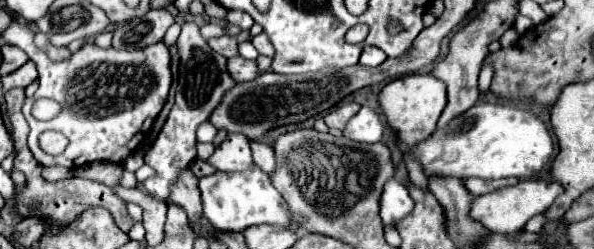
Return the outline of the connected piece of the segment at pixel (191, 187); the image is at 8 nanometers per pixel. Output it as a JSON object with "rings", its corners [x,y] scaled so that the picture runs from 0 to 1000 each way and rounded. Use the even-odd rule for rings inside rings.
{"rings":[[[310,683],[303,699],[303,723],[290,747],[290,795],[286,811],[313,835],[320,908],[337,908],[340,892],[340,795],[333,763],[333,715],[323,699],[323,683]]]}

